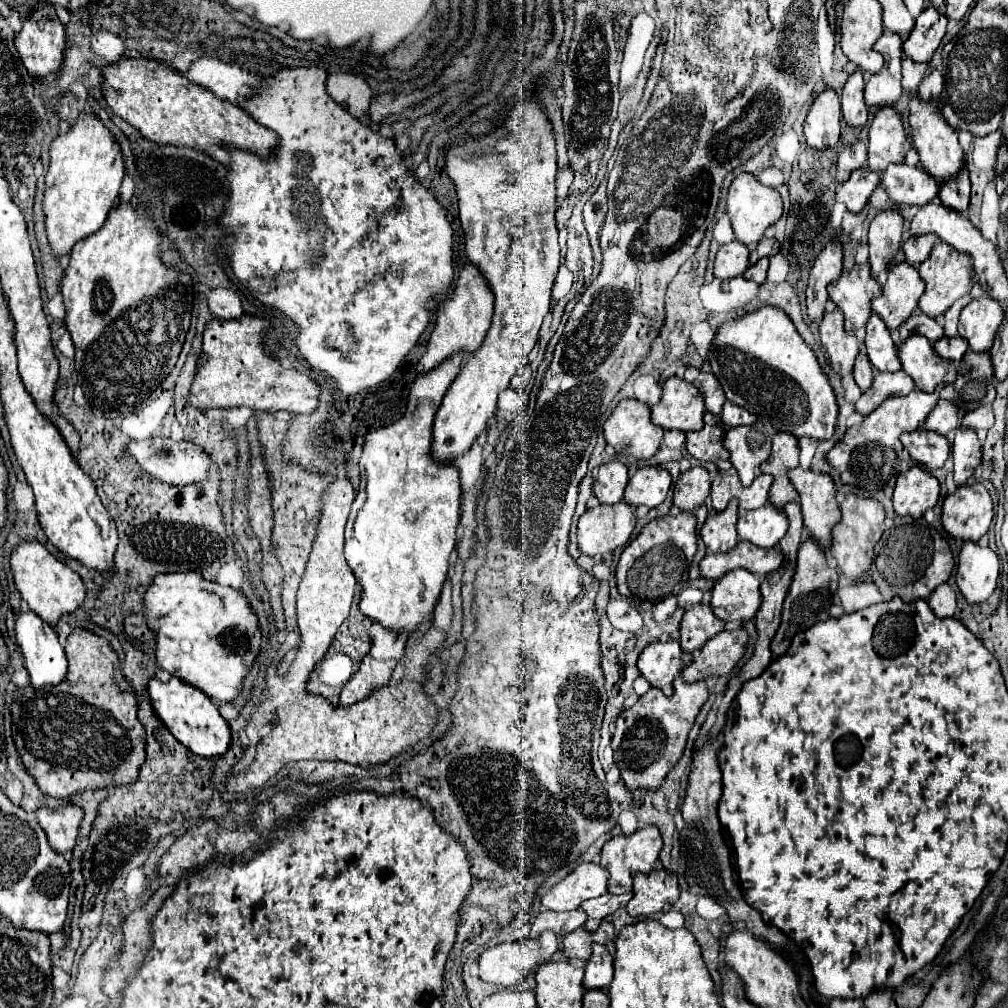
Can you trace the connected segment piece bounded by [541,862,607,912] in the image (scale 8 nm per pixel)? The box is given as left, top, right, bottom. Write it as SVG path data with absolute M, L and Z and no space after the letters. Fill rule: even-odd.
M589 862L579 864L567 878L555 884L541 900L541 904L555 912L577 910L583 900L603 896L607 892L607 872Z

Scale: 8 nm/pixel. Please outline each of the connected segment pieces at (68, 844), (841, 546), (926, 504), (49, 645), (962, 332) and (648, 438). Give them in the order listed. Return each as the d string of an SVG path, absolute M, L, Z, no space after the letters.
M65 804L59 810L41 808L41 810L37 810L37 820L47 834L49 846L55 852L59 852L59 854L73 852L75 840L79 834L79 824L83 820L81 808L77 808L73 804Z
M847 496L841 506L843 518L833 528L833 546L831 556L839 562L839 568L847 580L859 580L867 574L867 570L873 564L875 558L875 544L879 542L883 530L885 530L885 512L883 506L873 498L861 498L861 496Z
M919 466L901 474L893 492L893 508L897 516L921 518L925 510L933 508L939 500L939 482Z
M21 612L17 614L17 624L15 624L15 636L17 636L17 644L23 650L23 658L25 658L25 668L31 676L31 684L35 688L43 688L43 686L53 686L53 684L61 684L67 676L67 658L65 658L65 650L55 634L53 628L49 628L37 614L33 612Z
M983 296L961 310L959 336L969 342L973 352L985 352L993 346L997 328L1003 322L1003 308L993 298Z
M633 398L617 404L603 424L603 434L617 454L647 460L659 450L665 430L651 422L651 408Z

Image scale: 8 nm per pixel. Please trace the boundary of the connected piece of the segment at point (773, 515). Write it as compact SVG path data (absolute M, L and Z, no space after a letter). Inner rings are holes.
M763 506L753 512L741 512L737 522L737 534L741 540L747 540L759 548L775 548L787 532L785 514Z

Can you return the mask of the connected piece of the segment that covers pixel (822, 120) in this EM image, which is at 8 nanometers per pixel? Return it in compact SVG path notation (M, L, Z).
M825 90L813 102L805 120L807 144L815 150L833 148L841 136L841 102L833 90Z

